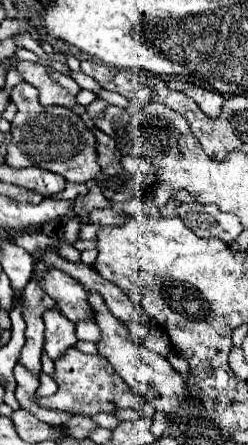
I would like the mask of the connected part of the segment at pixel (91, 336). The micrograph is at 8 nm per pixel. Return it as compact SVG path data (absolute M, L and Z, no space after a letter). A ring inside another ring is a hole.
M77 322L77 338L97 342L99 340L99 328L95 322Z

